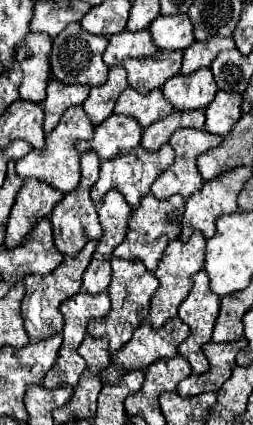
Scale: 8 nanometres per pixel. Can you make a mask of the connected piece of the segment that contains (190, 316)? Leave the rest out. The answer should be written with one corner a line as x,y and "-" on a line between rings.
200,270
194,276
194,286
188,298
180,304
178,316
184,324
190,326
190,336
178,346
180,354
190,362
194,374
208,372
208,360
202,352
202,346
210,340
214,322
220,310
220,296
210,290
208,274

